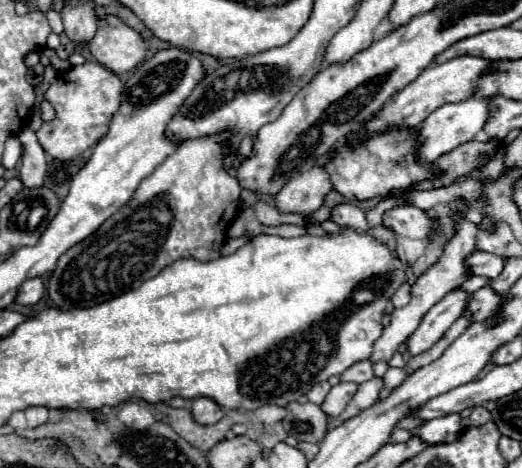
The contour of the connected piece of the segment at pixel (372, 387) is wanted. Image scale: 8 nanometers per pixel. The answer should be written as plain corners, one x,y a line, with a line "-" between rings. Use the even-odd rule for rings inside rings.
372,377
372,379
368,379
366,383
360,383
354,399
348,403
348,407
344,409
344,413
342,413
338,419
332,421
332,427
334,427
334,425
340,425
340,421
344,421
346,417
354,417
354,415
360,413
362,409
374,405
374,403
378,401
382,389
384,389
384,379
382,379
382,377

